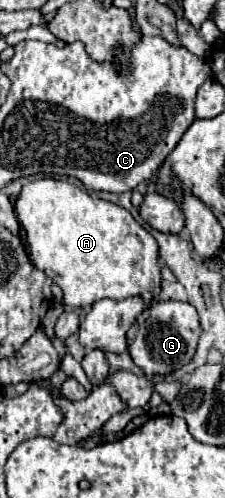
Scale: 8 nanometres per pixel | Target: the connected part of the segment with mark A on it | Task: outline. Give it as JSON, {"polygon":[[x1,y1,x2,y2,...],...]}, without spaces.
{"polygon":[[40,179,40,181,34,181,30,185,26,185,20,193,20,197,16,199,16,215,18,215,18,221,22,225,22,229,26,231,26,245,28,245,28,251,30,251,30,259,34,257,34,265,46,273,46,277,50,277,64,293,64,305,68,307,90,307,94,305,96,301,104,299,104,297,110,297,110,299,128,299,128,297,142,297,144,301,152,301,152,299,158,299,160,291,162,291,162,277,160,277,160,265,158,265,158,245,156,245,156,239,120,205,112,203,112,201,104,201,104,199,96,199,96,197,90,197,86,191,78,189,76,185,68,183,68,181,56,181,56,179]]}

